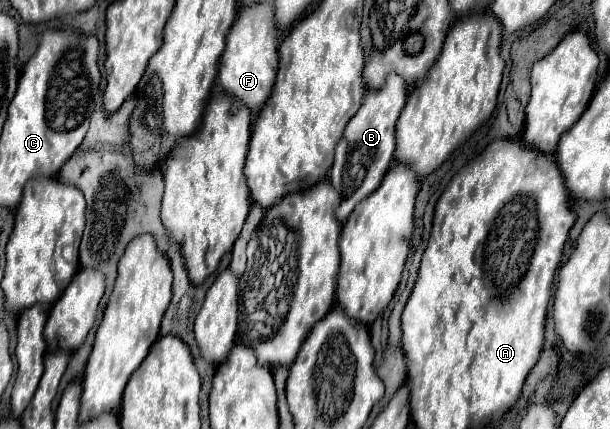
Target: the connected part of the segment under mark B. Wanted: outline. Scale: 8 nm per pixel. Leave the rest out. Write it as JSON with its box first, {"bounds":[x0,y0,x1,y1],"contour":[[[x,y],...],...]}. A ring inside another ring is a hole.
{"bounds":[329,73,407,223],"contour":[[[391,73],[381,89],[367,91],[361,109],[347,123],[345,133],[335,151],[335,163],[329,173],[331,185],[341,197],[339,207],[335,211],[341,223],[347,221],[357,203],[361,203],[369,193],[373,193],[379,187],[383,175],[391,167],[395,151],[395,123],[405,107],[405,101],[407,101],[407,85],[399,75]]]}

